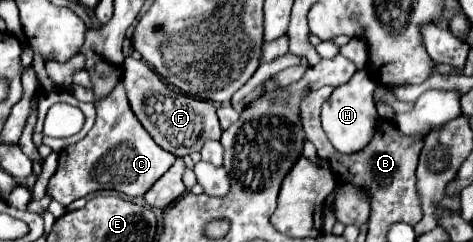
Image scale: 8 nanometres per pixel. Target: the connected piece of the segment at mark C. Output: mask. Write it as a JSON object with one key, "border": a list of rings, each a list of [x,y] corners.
{"border":[[[122,80],[108,96],[94,100],[92,104],[96,106],[96,122],[92,130],[80,142],[60,152],[58,170],[48,182],[48,196],[62,206],[96,190],[116,190],[130,198],[142,196],[176,160],[176,156],[160,148],[138,122]]]}

